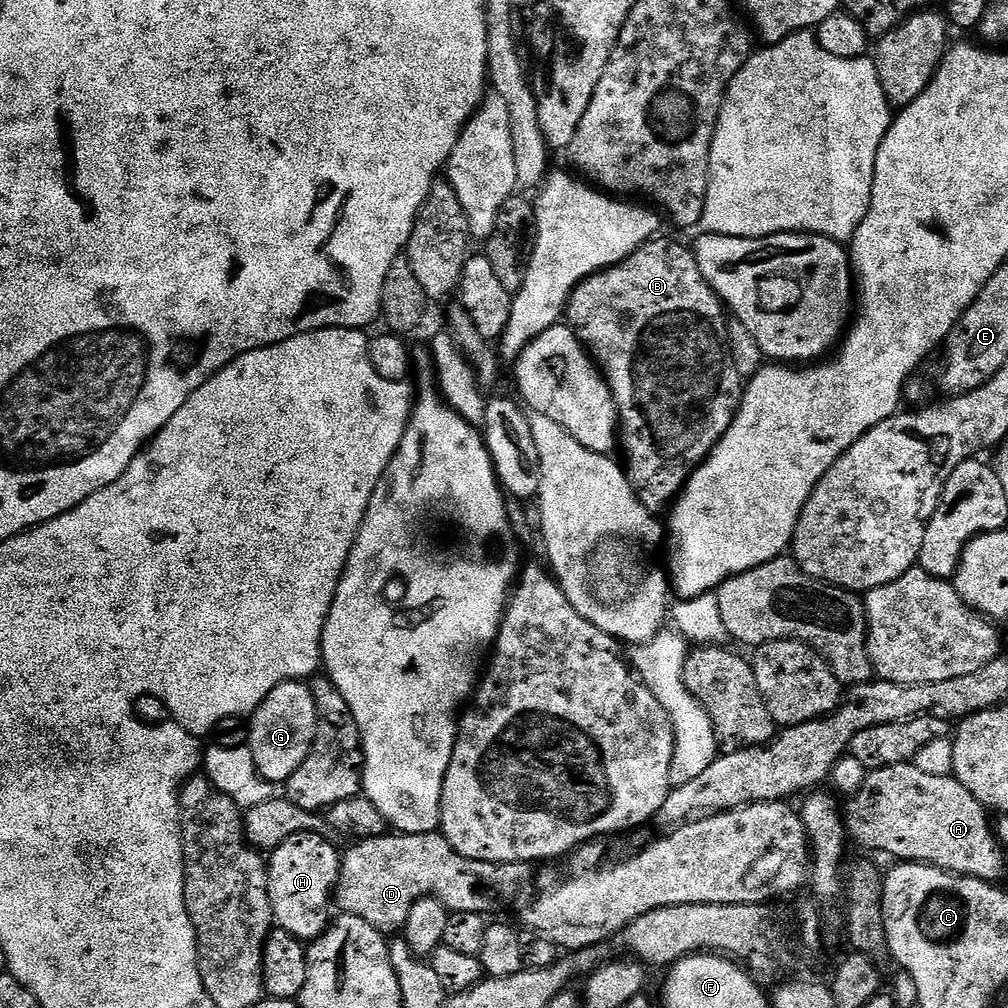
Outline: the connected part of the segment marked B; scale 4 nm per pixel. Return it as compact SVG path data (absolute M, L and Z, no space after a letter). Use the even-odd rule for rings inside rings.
M653 238L634 254L630 254L621 264L615 264L612 268L604 268L601 272L595 272L588 276L577 286L568 298L566 309L566 324L572 333L580 339L581 344L588 349L593 360L596 361L603 377L608 381L608 388L612 391L612 400L616 404L618 417L618 448L624 451L622 467L628 476L630 486L636 492L636 497L653 514L667 509L684 491L692 472L702 461L712 453L712 447L726 434L726 430L732 425L736 411L740 408L742 395L742 381L738 370L734 370L734 358L730 358L728 349L728 326L726 308L716 291L708 285L702 270L696 261L695 251L676 240L660 240Z

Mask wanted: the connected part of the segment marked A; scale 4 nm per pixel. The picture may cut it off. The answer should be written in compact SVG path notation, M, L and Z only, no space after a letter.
M915 762L873 768L866 782L862 782L859 790L851 793L847 800L843 809L844 827L847 835L851 839L853 836L864 848L877 848L888 856L897 856L895 859L900 862L933 864L955 876L973 876L989 882L1000 882L1004 876L1006 848L1000 843L993 821L988 821L989 809L952 774L942 777L926 774Z

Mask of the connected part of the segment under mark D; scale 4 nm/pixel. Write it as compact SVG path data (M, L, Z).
M437 830L427 832L426 834L385 834L383 836L369 836L360 838L355 841L356 844L349 852L343 853L340 861L340 877L336 883L336 891L334 893L335 907L340 907L341 913L357 916L366 922L370 922L370 926L374 926L379 932L385 934L396 934L401 931L406 922L406 918L410 918L410 909L414 907L414 902L418 902L427 896L438 898L448 907L449 913L454 912L483 912L491 913L492 904L512 904L515 900L520 900L524 896L524 891L532 884L532 868L526 864L491 864L490 862L478 862L474 858L462 858L462 854L458 854L458 850L454 850L454 846L450 846L450 842L445 838L443 832Z

